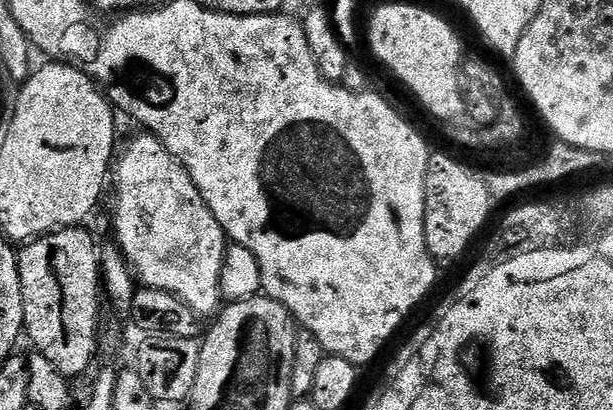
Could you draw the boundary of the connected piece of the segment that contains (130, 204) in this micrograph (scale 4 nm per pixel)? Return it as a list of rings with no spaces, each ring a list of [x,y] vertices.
[[[142,134],[133,136],[124,147],[122,144],[113,163],[115,200],[111,203],[111,223],[115,226],[114,242],[142,286],[173,293],[173,297],[189,305],[195,315],[214,316],[224,302],[219,282],[229,240],[223,234],[217,217],[213,217],[209,205],[205,205],[197,185],[193,185],[183,164],[168,153],[155,135]]]

